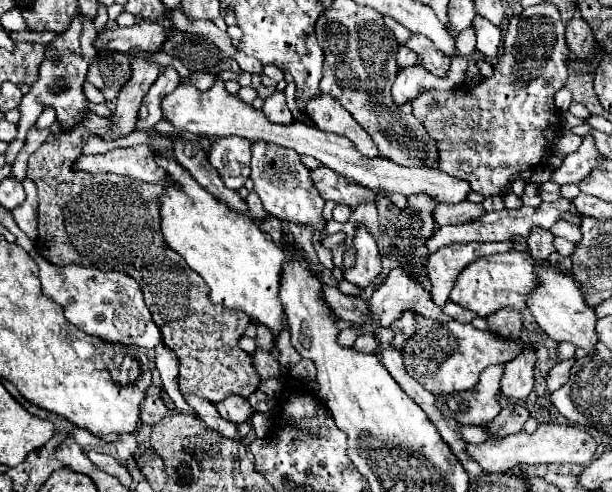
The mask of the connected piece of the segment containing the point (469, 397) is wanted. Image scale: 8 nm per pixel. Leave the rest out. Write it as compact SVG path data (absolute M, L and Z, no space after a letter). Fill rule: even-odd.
M505 364L489 366L481 372L475 390L465 390L455 400L455 394L437 396L437 406L443 414L455 418L461 424L489 424L501 410L501 374Z

